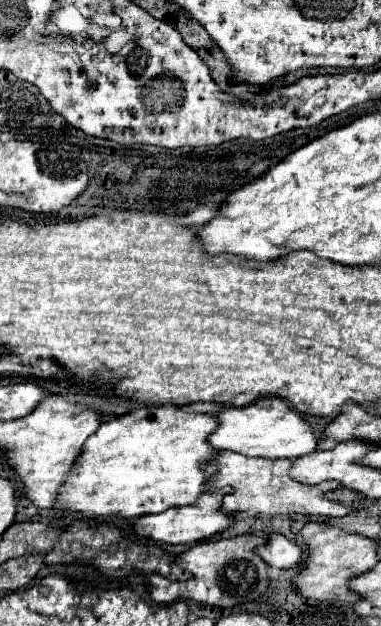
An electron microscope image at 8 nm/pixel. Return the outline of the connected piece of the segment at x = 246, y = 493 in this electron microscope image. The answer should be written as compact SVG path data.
M217 452L215 460L217 474L211 478L211 488L231 486L233 492L223 498L223 512L247 512L253 516L275 516L275 514L303 514L303 516L325 516L325 518L339 518L347 516L349 512L357 512L351 506L341 502L333 502L325 498L327 492L339 488L335 480L321 482L317 486L301 484L289 476L289 468L293 466L291 460L265 460L265 458L247 458L239 452Z

